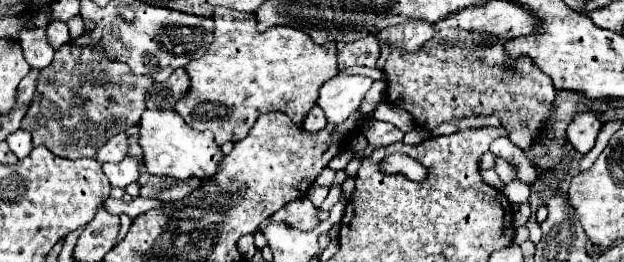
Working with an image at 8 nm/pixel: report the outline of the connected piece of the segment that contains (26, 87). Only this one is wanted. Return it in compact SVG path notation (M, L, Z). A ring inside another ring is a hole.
M30 70L24 80L20 82L18 90L16 90L16 106L30 106L32 102L32 94L36 90L36 80L38 80L38 72L40 70Z

